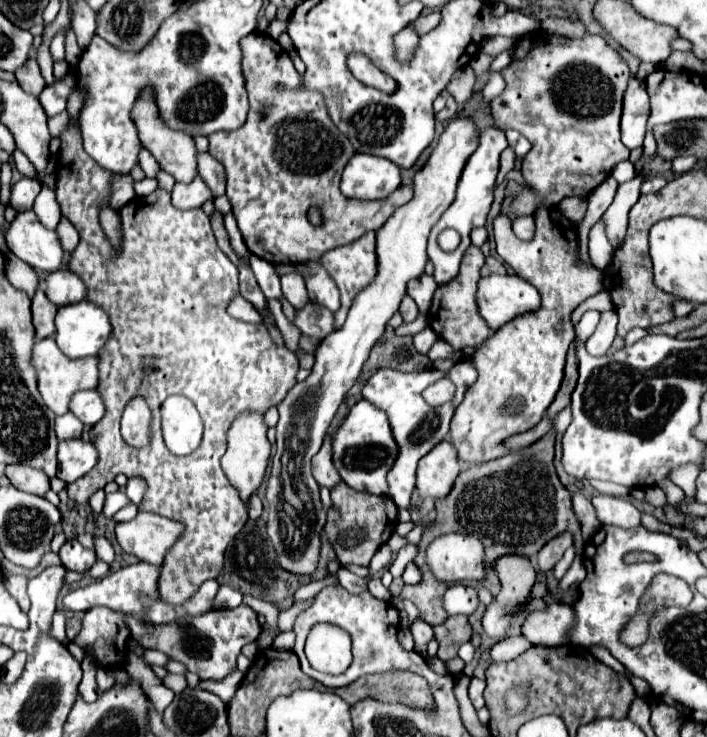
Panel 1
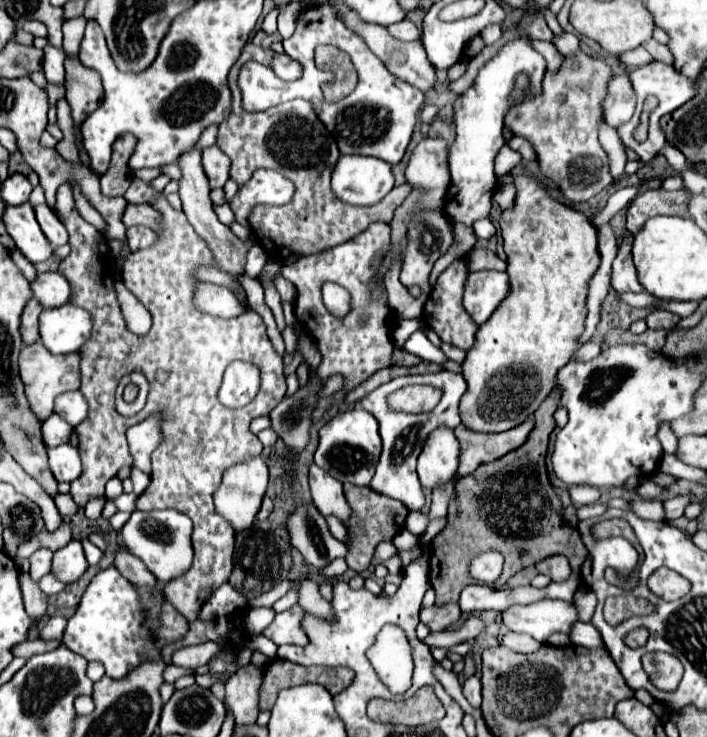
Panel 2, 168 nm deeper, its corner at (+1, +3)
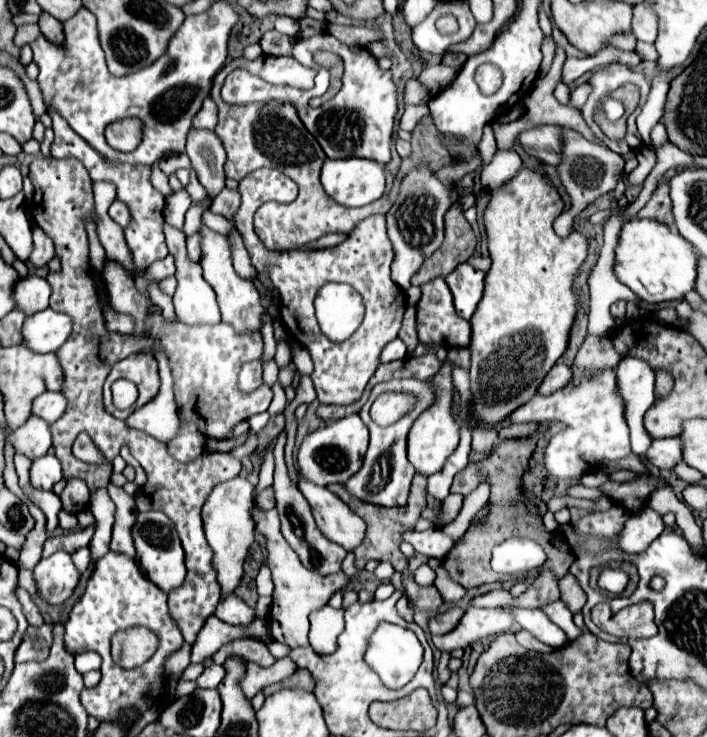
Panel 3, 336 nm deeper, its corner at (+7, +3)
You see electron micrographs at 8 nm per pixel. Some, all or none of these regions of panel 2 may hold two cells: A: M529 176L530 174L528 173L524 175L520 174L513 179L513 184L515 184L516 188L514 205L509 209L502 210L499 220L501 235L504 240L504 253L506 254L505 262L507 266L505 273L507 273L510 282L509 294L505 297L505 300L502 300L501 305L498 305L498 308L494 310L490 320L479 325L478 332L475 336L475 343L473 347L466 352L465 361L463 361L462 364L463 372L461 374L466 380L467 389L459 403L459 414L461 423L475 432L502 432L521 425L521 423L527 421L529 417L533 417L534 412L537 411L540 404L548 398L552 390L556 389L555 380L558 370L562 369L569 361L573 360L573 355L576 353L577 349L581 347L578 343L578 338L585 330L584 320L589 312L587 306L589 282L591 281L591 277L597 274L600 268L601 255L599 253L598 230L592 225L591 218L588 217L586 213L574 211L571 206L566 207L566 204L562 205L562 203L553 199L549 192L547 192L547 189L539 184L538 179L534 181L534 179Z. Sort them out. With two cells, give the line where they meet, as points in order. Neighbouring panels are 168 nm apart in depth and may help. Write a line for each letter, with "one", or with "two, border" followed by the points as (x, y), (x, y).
A: one

